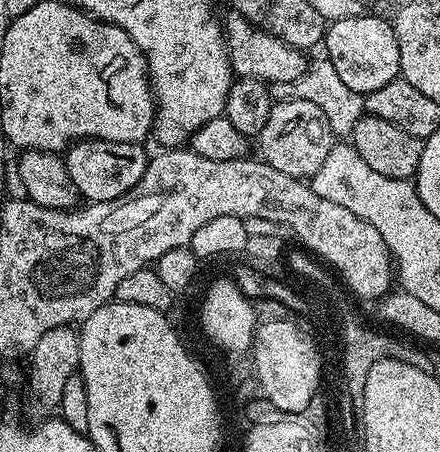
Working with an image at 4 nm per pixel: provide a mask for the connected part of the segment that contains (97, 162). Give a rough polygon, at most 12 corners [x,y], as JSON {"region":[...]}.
{"region":[[76,141],[66,174],[79,198],[117,202],[140,183],[141,144]]}

